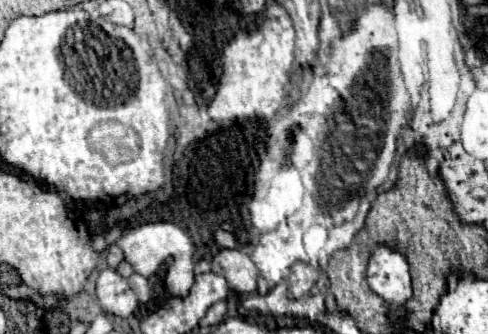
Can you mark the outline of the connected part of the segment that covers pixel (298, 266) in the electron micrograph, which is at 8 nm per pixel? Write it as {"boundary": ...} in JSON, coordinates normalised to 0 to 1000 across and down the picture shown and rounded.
{"boundary":[[[602,787],[598,817],[590,829],[590,883],[598,883],[598,895],[623,889],[627,877],[635,877],[648,835],[652,835],[648,805],[639,805],[627,787]]]}

